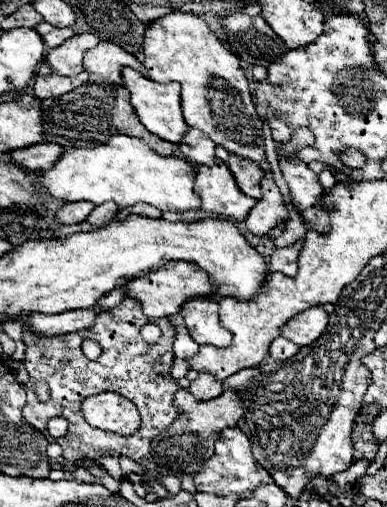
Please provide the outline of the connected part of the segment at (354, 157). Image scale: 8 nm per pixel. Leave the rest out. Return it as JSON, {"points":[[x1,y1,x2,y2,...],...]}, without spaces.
{"points":[[347,149,347,151,341,155,341,161,343,161,347,167,359,169,359,167,365,163,365,155,363,155,361,151,355,151,355,149]]}

